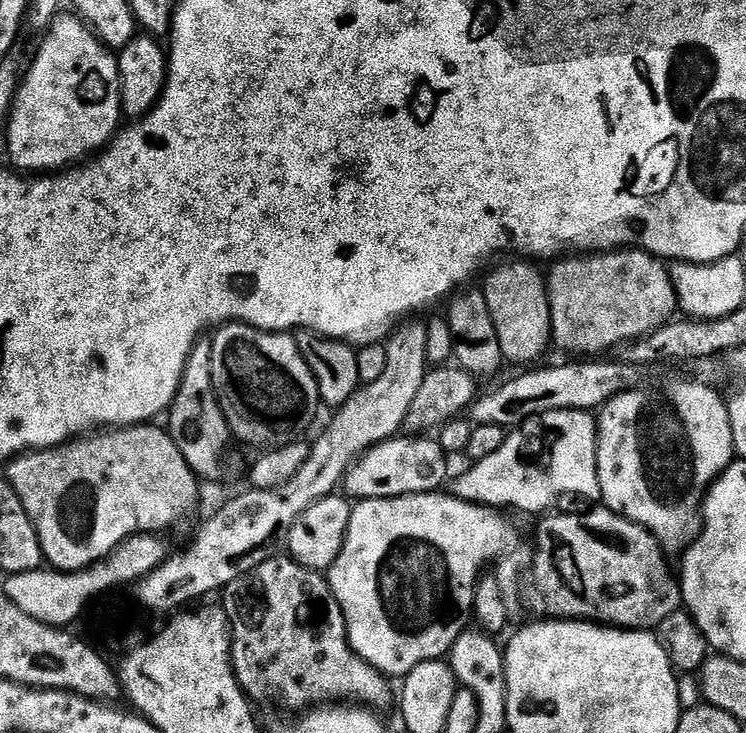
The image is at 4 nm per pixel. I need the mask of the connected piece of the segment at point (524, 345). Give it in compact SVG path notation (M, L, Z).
M520 258L509 259L509 264L500 264L488 276L488 281L482 284L486 302L490 306L490 318L494 318L494 330L498 330L498 346L502 346L502 354L510 365L532 366L544 356L544 351L552 344L552 323L550 322L550 302L548 301L548 286L545 273L539 272L537 265L525 262Z

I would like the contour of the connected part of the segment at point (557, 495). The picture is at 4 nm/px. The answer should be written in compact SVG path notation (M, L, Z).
M554 410L547 412L541 416L531 416L529 420L525 420L518 428L513 428L507 433L502 442L502 446L498 446L498 450L494 450L494 454L490 454L490 458L482 458L475 461L456 481L451 481L451 495L457 496L459 500L467 500L469 504L479 504L486 508L495 508L497 510L505 510L504 508L517 508L520 512L544 512L540 514L580 514L585 510L591 509L593 506L601 503L600 499L600 483L598 482L598 466L596 465L596 421L597 417L592 412L579 412L578 410Z

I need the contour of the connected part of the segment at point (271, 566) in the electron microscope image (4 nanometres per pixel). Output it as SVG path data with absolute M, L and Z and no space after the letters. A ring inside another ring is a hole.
M277 554L271 556L266 562L262 562L262 566L254 566L254 570L242 574L242 578L230 582L222 590L223 596L222 607L228 613L228 623L232 637L232 669L241 690L244 691L249 701L277 700L284 708L300 708L299 710L308 710L313 706L323 705L325 702L351 702L356 706L367 706L372 710L381 710L380 708L386 707L391 700L393 703L394 688L392 692L391 686L388 685L391 684L389 677L385 676L383 672L380 672L374 666L367 664L348 644L348 631L346 630L344 615L342 614L342 606L334 598L332 587L330 587L327 579L321 573L302 566L287 554Z

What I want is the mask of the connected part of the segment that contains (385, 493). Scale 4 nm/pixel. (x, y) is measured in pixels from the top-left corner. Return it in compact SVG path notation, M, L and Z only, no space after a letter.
M400 434L364 453L344 475L342 492L345 497L356 502L436 492L439 484L449 479L448 463L450 457L442 450L439 439L424 434Z

